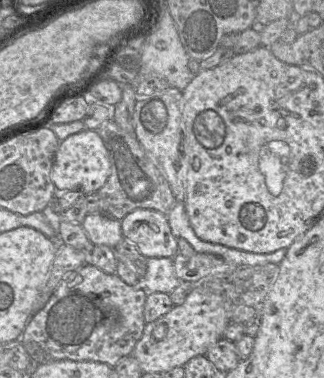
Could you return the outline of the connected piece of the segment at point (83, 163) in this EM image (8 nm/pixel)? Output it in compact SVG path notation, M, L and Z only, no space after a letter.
M84 129L59 142L51 167L51 180L57 192L76 190L84 194L97 192L110 175L110 160L96 130Z

